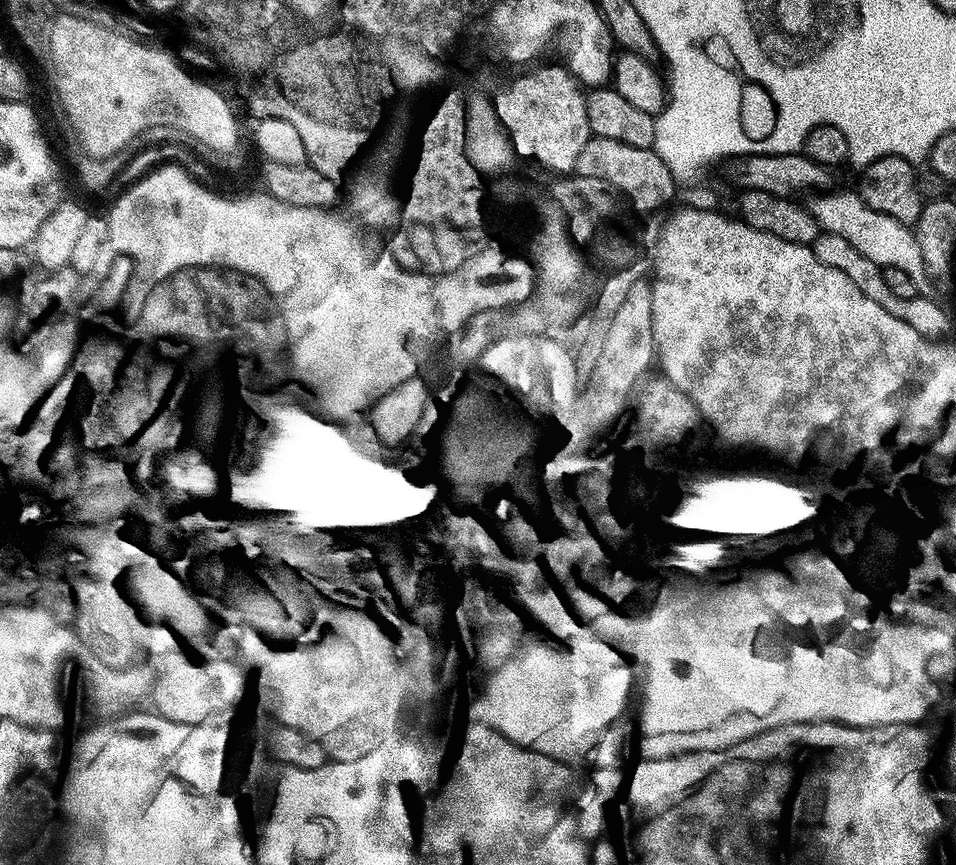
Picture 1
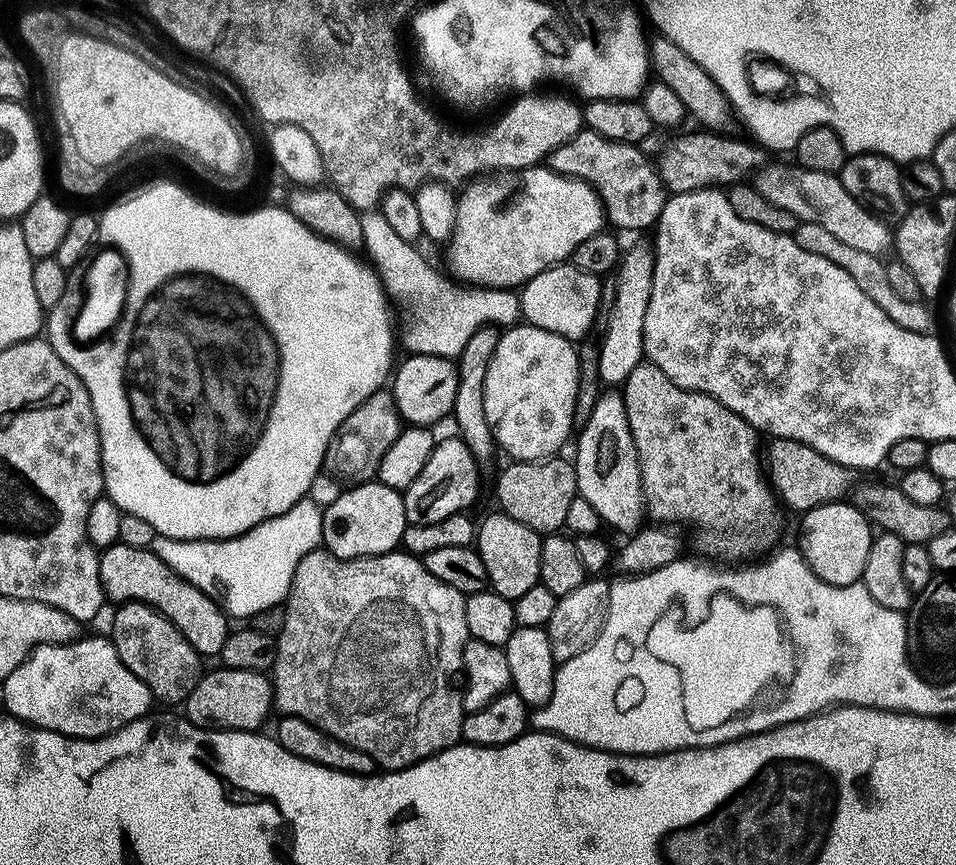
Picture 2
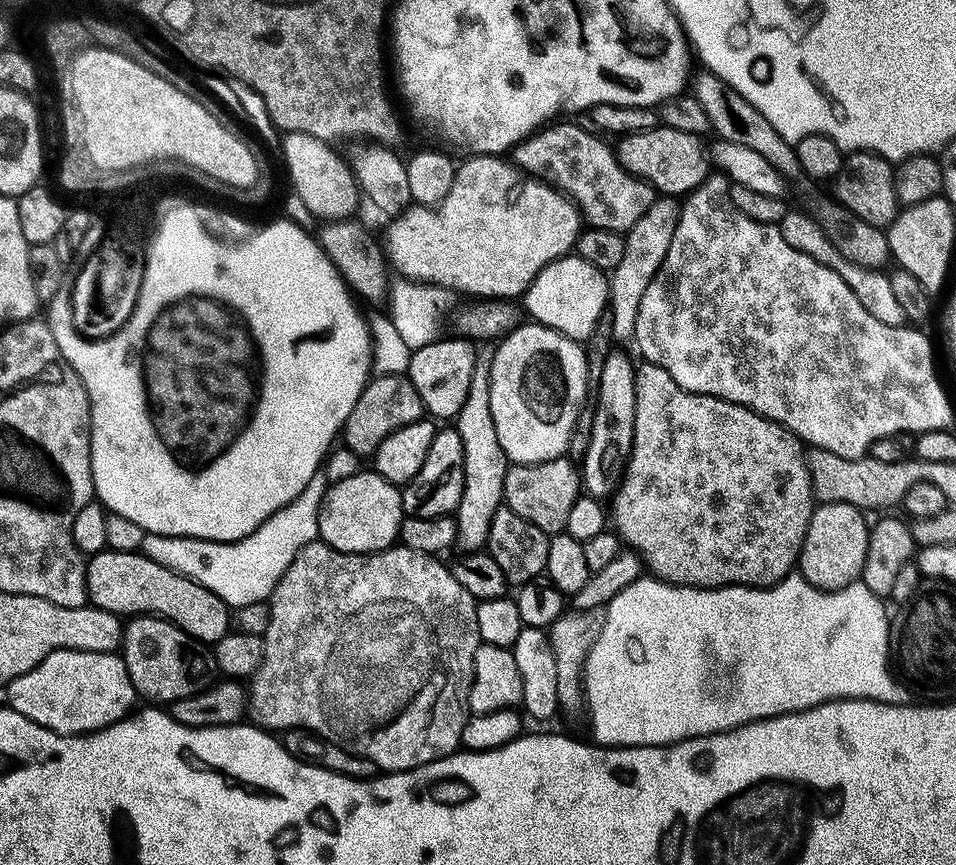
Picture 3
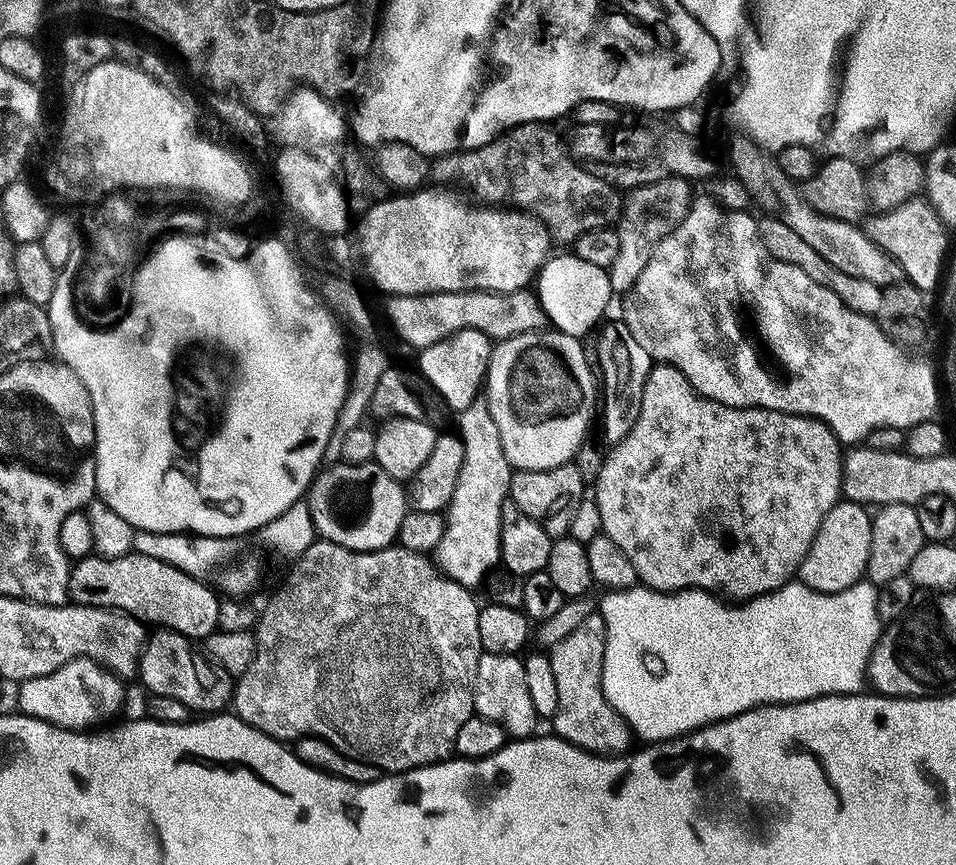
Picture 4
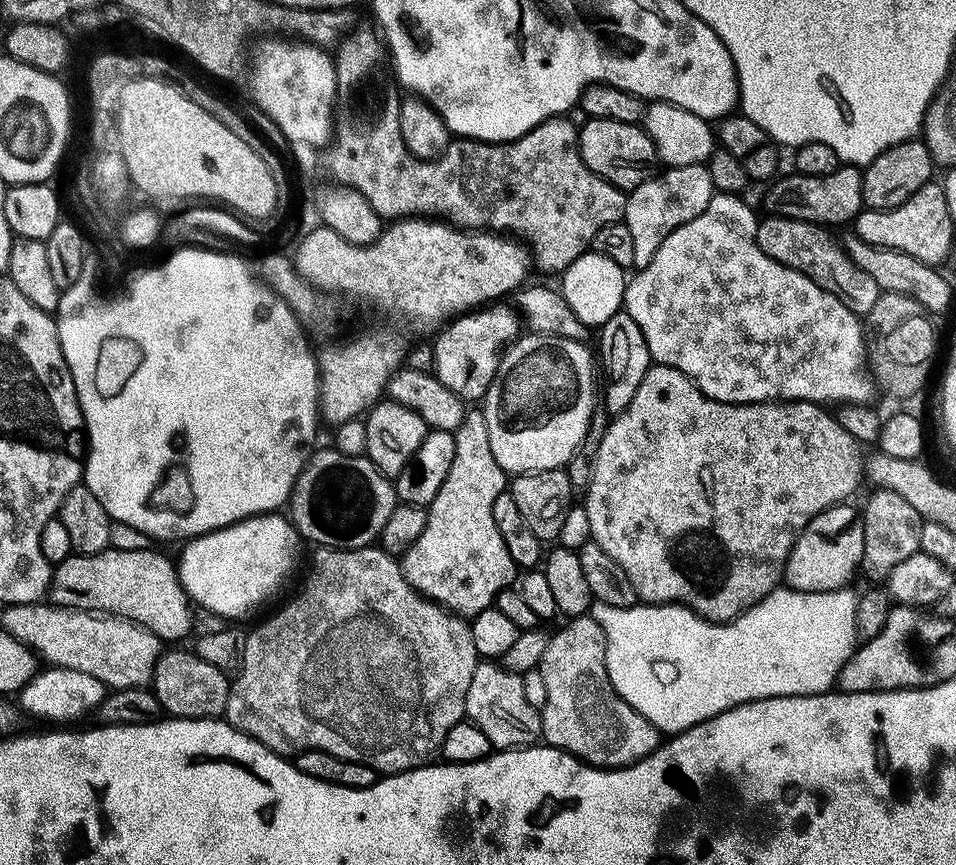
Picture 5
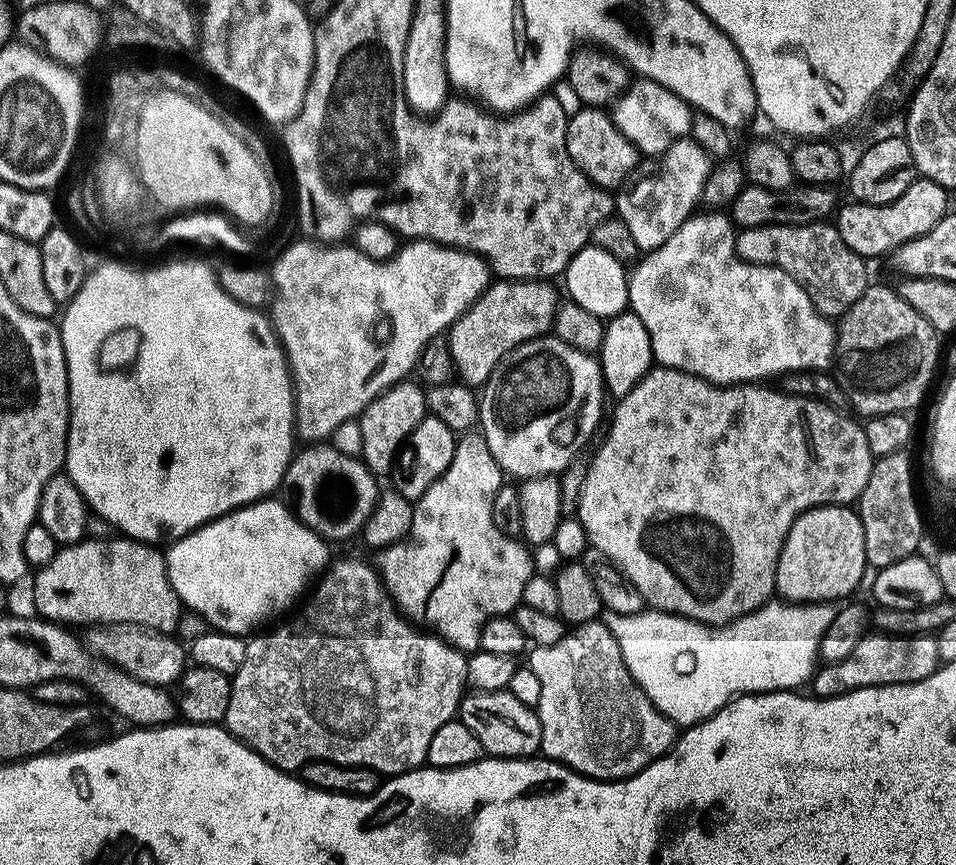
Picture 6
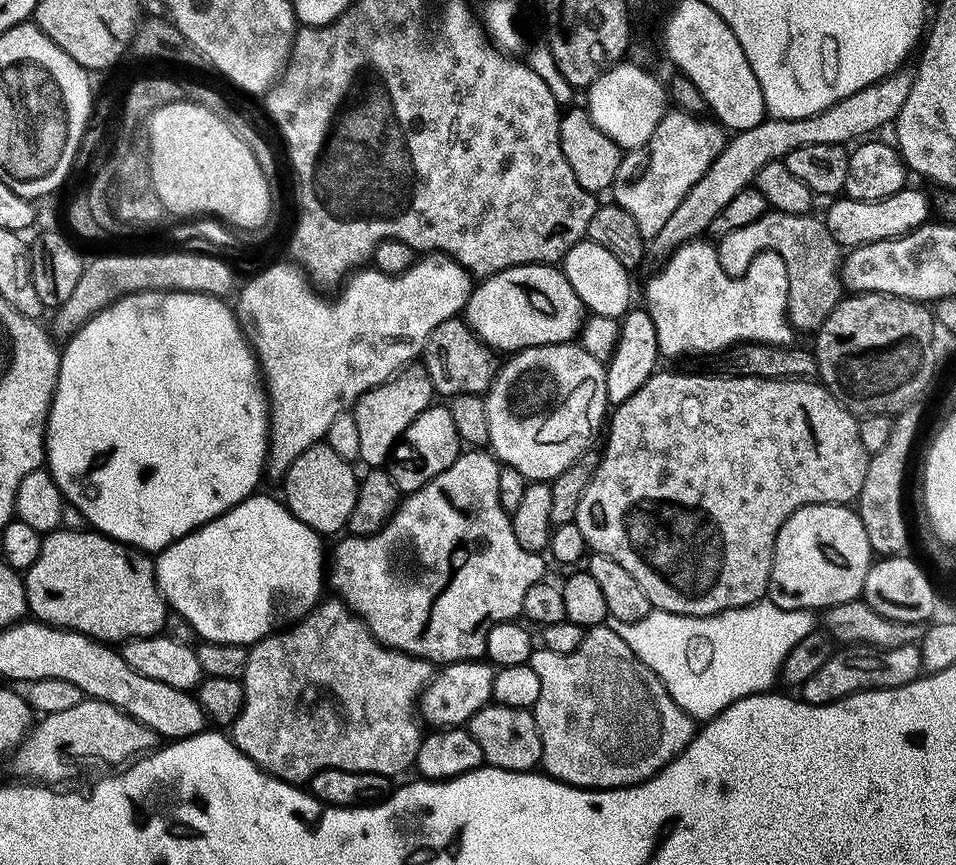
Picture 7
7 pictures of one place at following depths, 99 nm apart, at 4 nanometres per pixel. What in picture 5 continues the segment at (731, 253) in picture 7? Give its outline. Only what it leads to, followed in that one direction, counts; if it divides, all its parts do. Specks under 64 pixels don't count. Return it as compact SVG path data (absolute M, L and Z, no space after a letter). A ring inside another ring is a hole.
M768 214L757 226L757 244L770 259L806 274L829 297L842 301L857 316L867 317L868 311L880 301L882 295L878 282L874 282L866 270L858 270L845 252L843 243L828 232L831 231L827 227L811 224L808 220L791 220L788 216Z

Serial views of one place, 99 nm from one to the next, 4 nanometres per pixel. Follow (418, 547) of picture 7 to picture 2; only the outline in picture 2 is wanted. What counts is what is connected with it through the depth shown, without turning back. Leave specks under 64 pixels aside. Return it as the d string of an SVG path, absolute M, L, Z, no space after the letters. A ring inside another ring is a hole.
M495 324L482 325L470 337L470 342L462 350L459 359L455 361L458 370L458 394L454 394L454 406L452 407L451 419L456 419L456 428L459 439L464 441L470 454L477 464L487 466L498 453L498 445L494 434L490 430L490 422L486 418L486 398L484 387L486 386L486 370L490 366L490 358L494 350L498 350L498 342L502 335L501 329Z

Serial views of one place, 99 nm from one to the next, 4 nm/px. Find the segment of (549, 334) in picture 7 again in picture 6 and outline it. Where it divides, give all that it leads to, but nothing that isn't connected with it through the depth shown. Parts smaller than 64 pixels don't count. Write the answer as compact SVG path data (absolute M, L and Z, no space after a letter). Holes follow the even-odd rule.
M495 281L463 315L453 322L452 327L446 333L446 343L452 355L455 375L463 383L472 388L483 387L497 365L513 349L527 341L545 336L553 329L560 297L550 285L551 283L545 281Z

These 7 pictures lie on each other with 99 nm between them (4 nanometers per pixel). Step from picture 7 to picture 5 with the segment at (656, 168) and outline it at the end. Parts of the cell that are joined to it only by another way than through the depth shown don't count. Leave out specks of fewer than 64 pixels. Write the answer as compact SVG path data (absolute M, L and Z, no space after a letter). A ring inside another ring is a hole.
M691 164L690 166L678 166L677 168L665 167L663 171L655 176L651 176L642 186L638 186L634 191L627 193L628 201L624 207L624 218L622 223L630 230L630 235L634 237L634 265L637 269L649 267L654 258L654 254L662 246L662 242L674 230L677 230L691 219L697 218L706 210L714 193L710 174L704 164Z

